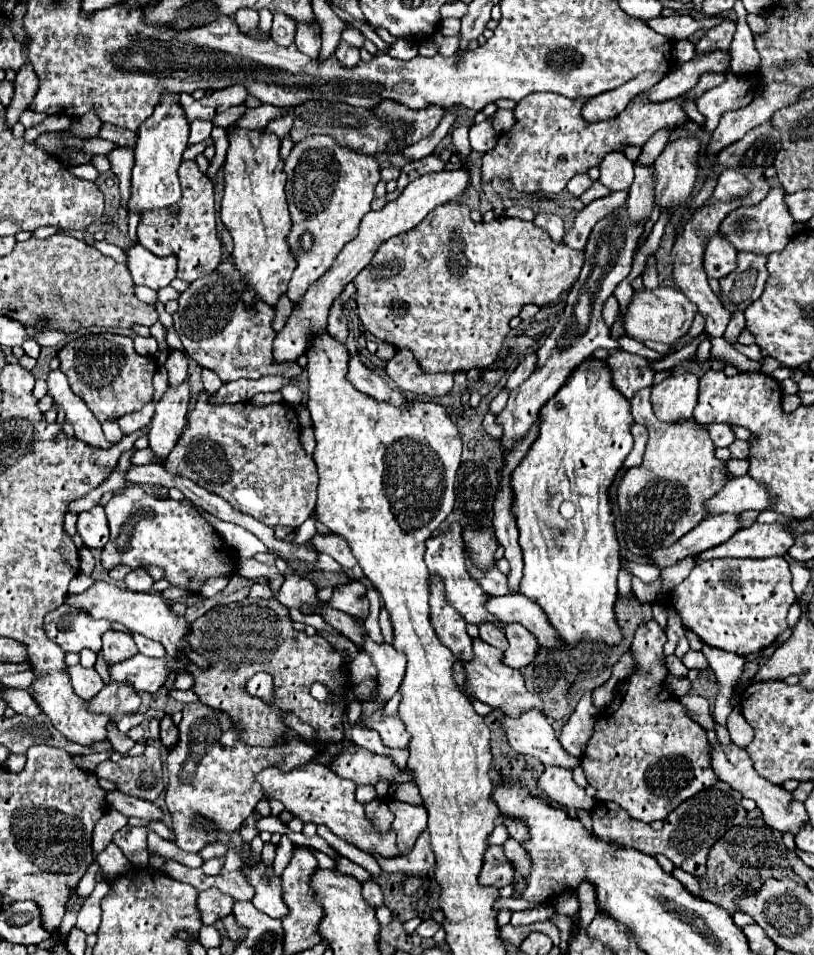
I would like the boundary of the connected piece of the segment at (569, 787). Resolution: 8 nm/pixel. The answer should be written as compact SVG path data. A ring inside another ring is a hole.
M547 767L543 771L543 775L537 781L539 789L543 791L543 795L571 811L575 809L593 809L595 799L587 797L583 787L579 787L573 777L571 777L571 769L565 767Z

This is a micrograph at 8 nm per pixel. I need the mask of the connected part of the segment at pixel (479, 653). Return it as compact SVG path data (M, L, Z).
M473 639L473 661L463 663L463 667L467 673L467 689L489 707L501 709L505 717L521 717L525 711L531 709L543 711L543 701L525 689L521 673L503 663L503 651L487 645L485 641Z

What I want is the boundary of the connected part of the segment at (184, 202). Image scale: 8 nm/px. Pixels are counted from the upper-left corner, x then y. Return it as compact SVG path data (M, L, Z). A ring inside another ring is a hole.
M183 161L179 167L181 199L169 209L143 211L137 227L137 239L153 255L177 257L177 279L197 281L211 273L221 261L221 239L215 229L215 203L213 183L199 171L195 161Z

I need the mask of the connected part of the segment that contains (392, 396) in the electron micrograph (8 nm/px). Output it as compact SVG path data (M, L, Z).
M351 355L347 379L351 379L353 387L357 387L359 391L371 395L373 399L391 401L393 405L399 405L399 407L403 407L403 403L405 403L405 395L397 389L391 389L391 385L383 377L379 377L369 367L365 367L359 361L359 355Z

